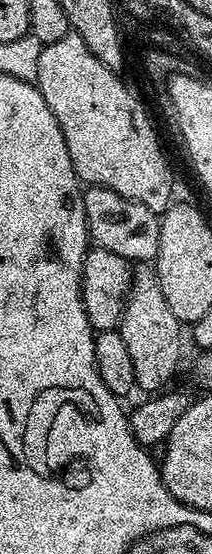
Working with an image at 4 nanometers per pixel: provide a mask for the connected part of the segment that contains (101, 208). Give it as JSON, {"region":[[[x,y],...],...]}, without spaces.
{"region":[[[92,185],[84,188],[83,210],[87,217],[89,238],[96,246],[119,253],[119,257],[129,260],[133,265],[145,265],[156,260],[161,232],[158,212],[147,209],[147,205],[139,201],[131,201],[131,197],[115,193],[115,189]]]}

